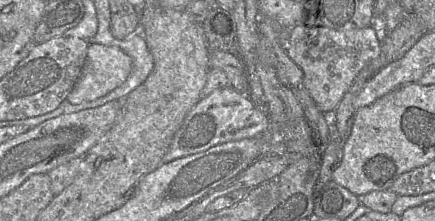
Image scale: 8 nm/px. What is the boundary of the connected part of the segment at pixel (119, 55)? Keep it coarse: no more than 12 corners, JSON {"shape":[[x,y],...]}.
{"shape":[[89,43],[66,99],[80,104],[120,86],[131,58],[119,47]]}

